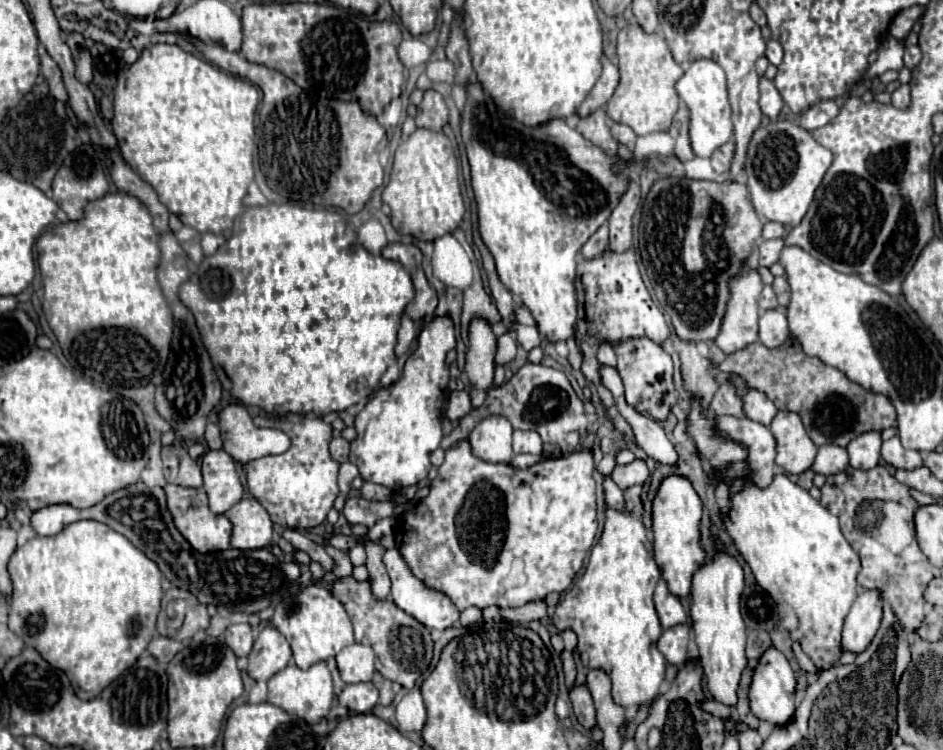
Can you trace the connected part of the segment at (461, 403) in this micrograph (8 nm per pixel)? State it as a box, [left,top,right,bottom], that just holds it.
[444,390,472,422]

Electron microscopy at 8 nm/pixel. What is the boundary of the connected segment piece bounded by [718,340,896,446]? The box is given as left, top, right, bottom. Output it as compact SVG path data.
M788 340L784 346L774 350L754 342L730 354L718 364L718 370L726 374L740 374L746 378L750 388L764 392L778 406L778 410L796 412L816 446L846 446L858 434L872 430L882 432L896 422L896 410L886 396L872 394L850 382L840 370L822 364L818 358L806 356L794 340Z

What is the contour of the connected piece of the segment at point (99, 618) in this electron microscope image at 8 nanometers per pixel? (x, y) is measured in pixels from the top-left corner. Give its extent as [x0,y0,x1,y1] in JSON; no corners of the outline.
[8,520,162,700]

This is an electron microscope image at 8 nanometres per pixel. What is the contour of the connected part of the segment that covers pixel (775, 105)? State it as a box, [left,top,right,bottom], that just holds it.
[760,78,784,122]

